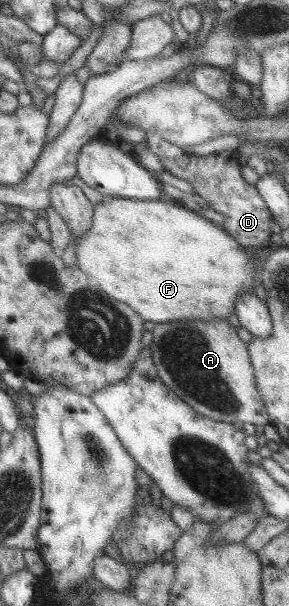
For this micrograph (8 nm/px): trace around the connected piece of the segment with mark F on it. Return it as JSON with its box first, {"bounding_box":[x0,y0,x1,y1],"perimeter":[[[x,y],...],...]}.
{"bounding_box":[73,197,259,322],"perimeter":[[[109,197],[102,199],[100,203],[94,204],[94,213],[92,216],[92,222],[89,230],[86,230],[83,234],[76,236],[73,239],[74,254],[76,264],[79,270],[82,270],[85,274],[88,274],[102,292],[115,300],[127,304],[129,308],[133,308],[143,320],[147,322],[171,322],[171,321],[211,321],[216,318],[225,319],[234,313],[234,306],[238,294],[242,294],[244,290],[250,290],[250,294],[253,293],[253,283],[255,278],[259,277],[259,274],[255,271],[255,264],[253,260],[250,260],[248,250],[241,247],[229,233],[226,233],[219,227],[218,224],[214,224],[211,221],[205,219],[200,212],[192,205],[187,206],[186,202],[169,202],[159,200],[129,200],[127,198],[115,198]]]}

